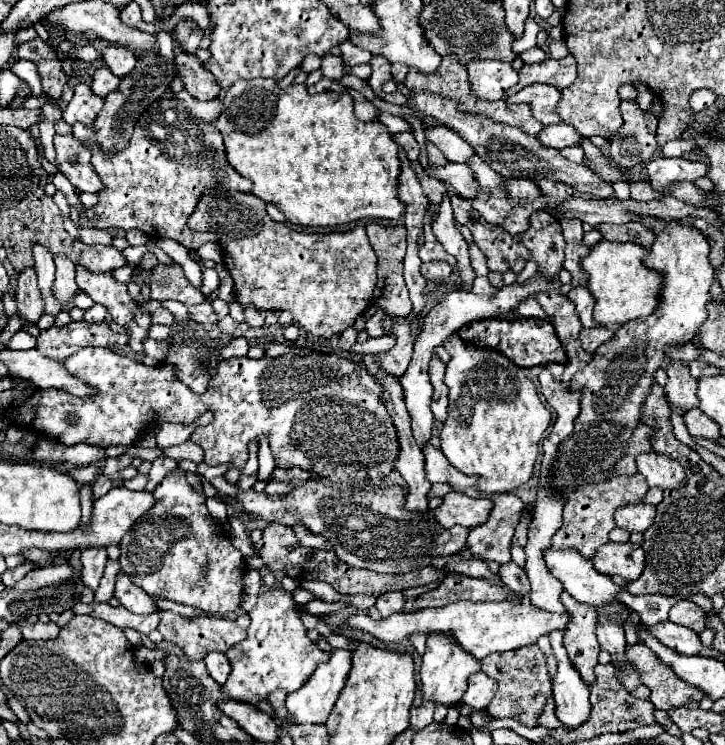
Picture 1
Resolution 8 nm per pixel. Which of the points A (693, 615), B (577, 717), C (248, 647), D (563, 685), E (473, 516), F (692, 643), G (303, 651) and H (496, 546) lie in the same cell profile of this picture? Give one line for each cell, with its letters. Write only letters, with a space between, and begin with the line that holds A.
A
B D
C G
E
F
H

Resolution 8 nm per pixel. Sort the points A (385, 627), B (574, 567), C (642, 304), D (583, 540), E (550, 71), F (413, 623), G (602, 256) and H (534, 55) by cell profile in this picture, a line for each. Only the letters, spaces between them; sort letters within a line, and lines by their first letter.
A F
B
C G
D
E
H

